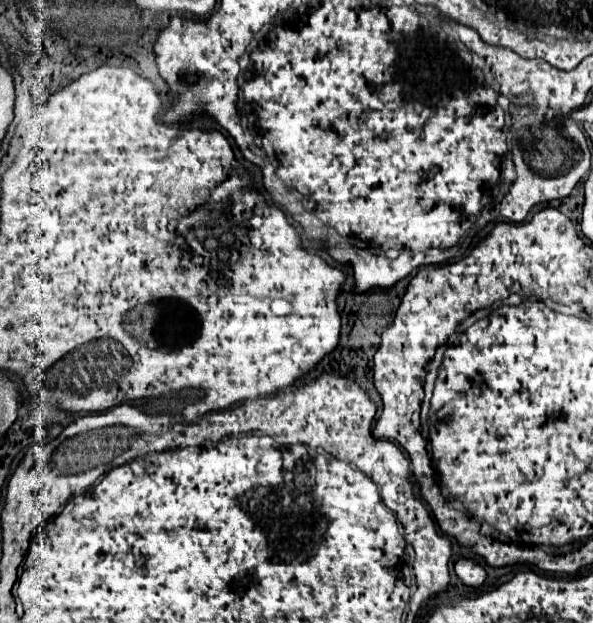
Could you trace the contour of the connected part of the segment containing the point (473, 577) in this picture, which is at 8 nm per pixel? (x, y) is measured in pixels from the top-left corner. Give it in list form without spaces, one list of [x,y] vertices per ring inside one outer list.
[[[459,559],[455,563],[455,573],[469,587],[479,587],[485,581],[485,569],[475,559]]]

